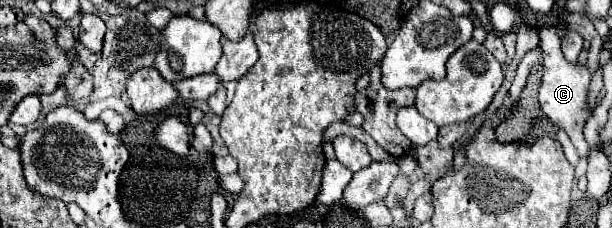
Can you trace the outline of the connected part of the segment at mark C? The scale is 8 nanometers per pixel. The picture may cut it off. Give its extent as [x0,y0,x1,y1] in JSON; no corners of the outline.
[539,28,591,158]

